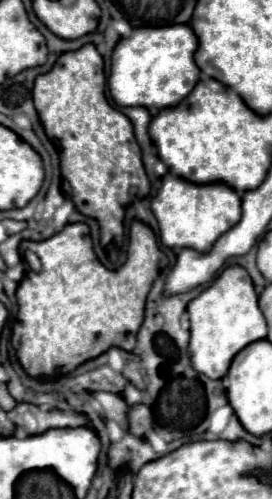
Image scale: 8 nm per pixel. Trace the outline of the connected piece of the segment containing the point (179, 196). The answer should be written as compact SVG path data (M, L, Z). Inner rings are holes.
M174 174L162 178L162 186L152 200L152 212L158 222L161 244L168 248L192 248L196 252L210 252L214 242L240 222L240 196L226 184L192 184Z

